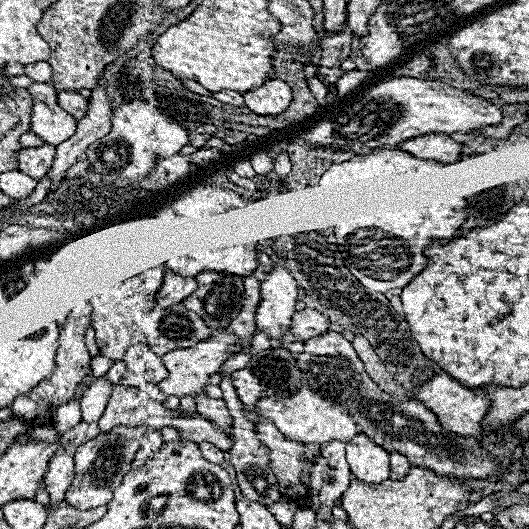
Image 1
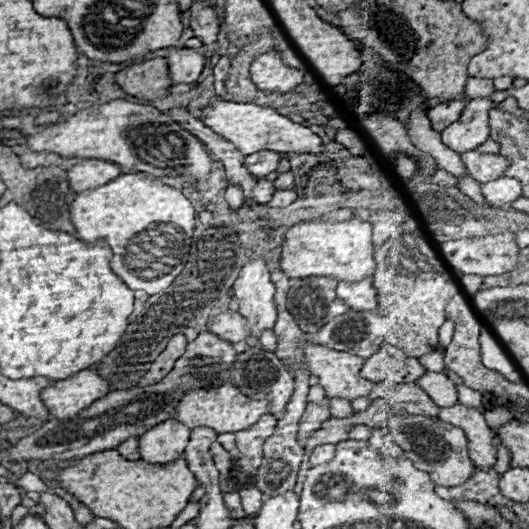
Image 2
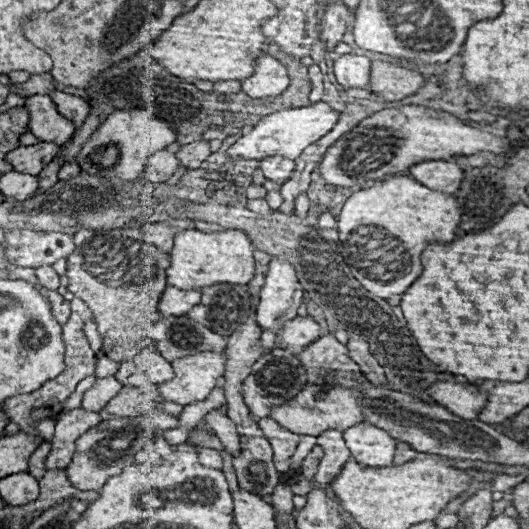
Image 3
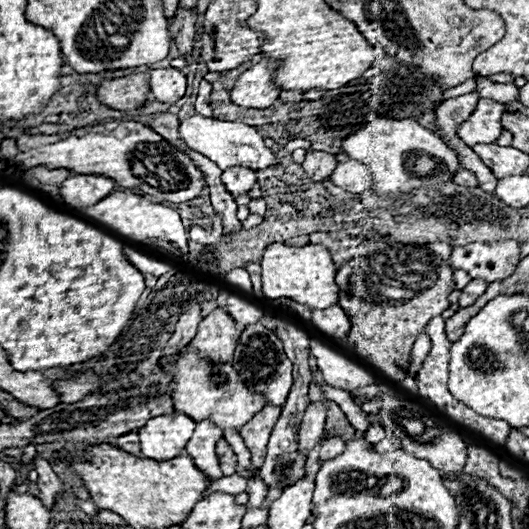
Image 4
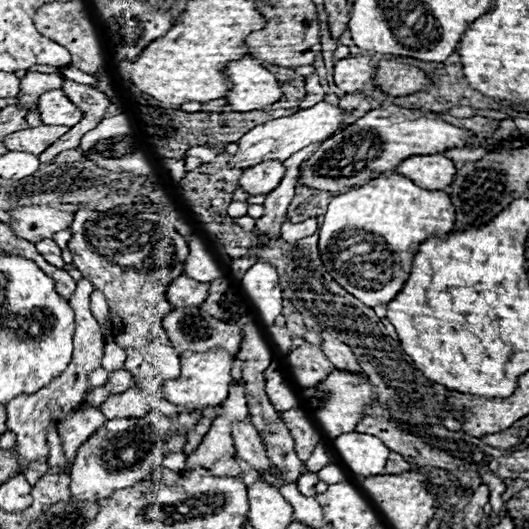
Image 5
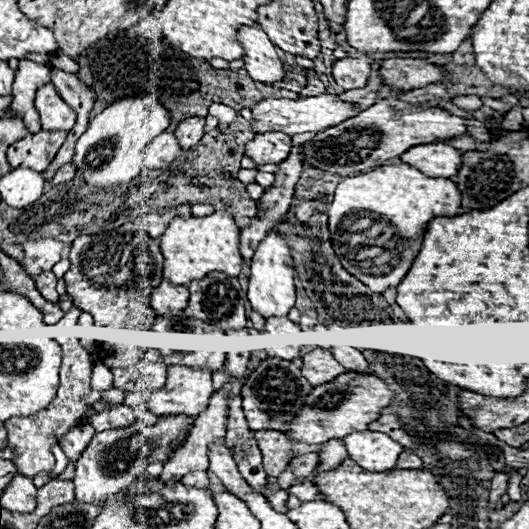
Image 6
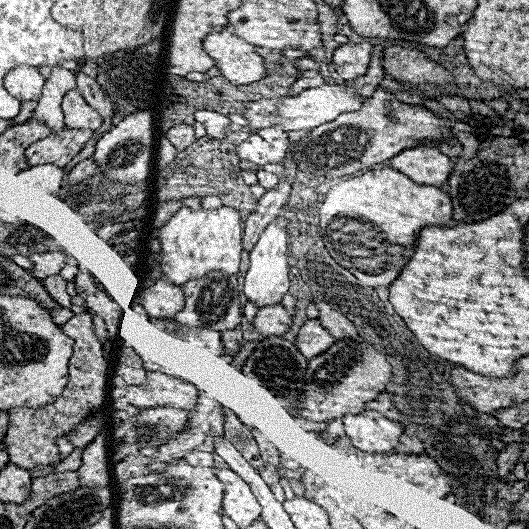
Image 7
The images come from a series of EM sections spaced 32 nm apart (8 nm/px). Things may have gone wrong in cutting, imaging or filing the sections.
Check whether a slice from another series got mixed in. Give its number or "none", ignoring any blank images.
none

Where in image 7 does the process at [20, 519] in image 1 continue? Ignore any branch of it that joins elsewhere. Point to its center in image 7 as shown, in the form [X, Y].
[13, 487]

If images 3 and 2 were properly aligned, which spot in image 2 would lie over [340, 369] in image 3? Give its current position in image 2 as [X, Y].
[194, 365]

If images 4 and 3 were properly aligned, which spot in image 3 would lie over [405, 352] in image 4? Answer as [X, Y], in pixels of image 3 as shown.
[106, 332]

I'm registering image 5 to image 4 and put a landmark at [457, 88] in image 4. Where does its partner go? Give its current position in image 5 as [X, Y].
[86, 77]

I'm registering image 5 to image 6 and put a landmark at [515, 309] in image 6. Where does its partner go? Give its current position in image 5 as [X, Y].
[508, 344]

